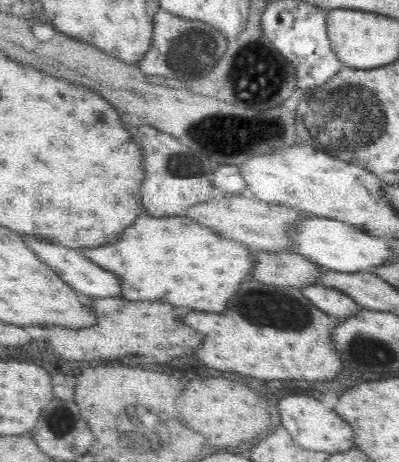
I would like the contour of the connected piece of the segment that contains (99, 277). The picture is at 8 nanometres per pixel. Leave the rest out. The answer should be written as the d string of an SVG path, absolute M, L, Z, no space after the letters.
M34 241L34 243L26 243L26 246L38 255L38 259L41 259L42 263L56 272L62 278L62 281L65 281L72 289L76 289L76 293L82 298L110 298L118 296L118 293L120 293L120 285L122 285L120 278L88 260L82 251L62 247L60 244L47 241Z

